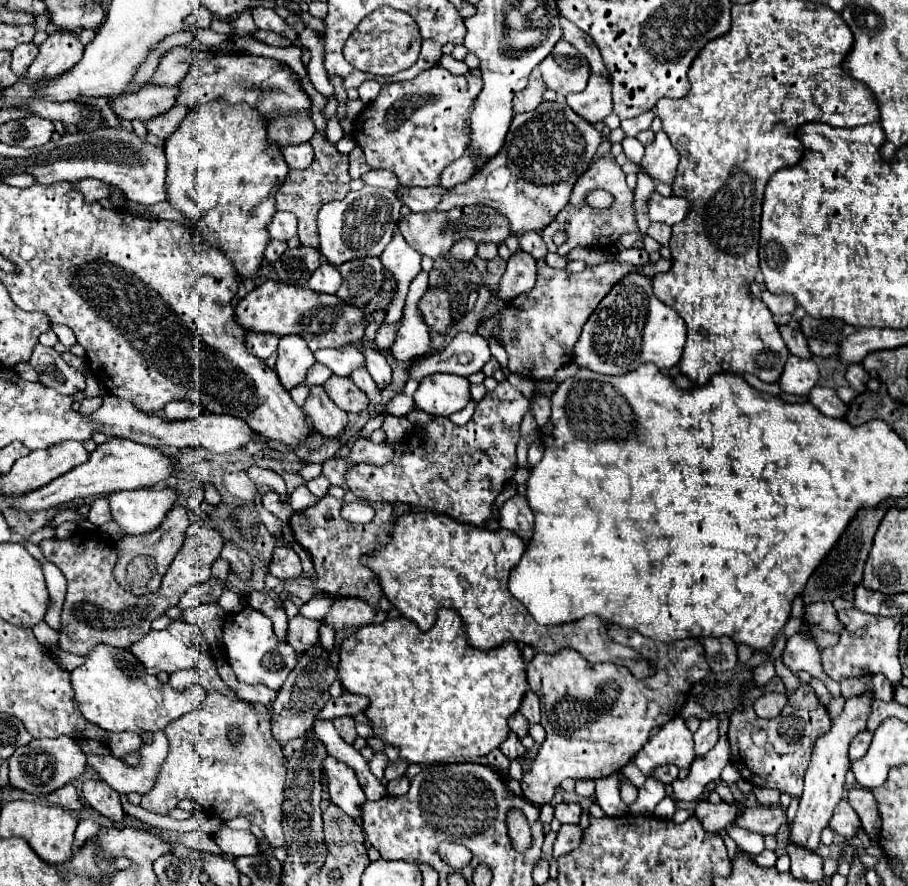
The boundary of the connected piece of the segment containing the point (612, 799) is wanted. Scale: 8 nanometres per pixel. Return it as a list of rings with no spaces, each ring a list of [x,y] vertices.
[[[603,777],[599,781],[595,781],[595,799],[597,805],[605,811],[605,815],[609,817],[617,817],[617,815],[625,815],[627,813],[627,805],[621,801],[619,797],[619,777]]]

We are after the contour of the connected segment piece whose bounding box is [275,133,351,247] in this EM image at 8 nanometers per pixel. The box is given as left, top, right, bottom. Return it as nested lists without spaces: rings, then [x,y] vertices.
[[[315,133],[309,141],[313,145],[315,151],[315,159],[313,163],[305,169],[305,171],[295,171],[289,173],[287,179],[283,181],[283,185],[277,189],[275,193],[275,201],[277,201],[277,211],[289,211],[293,215],[297,215],[299,219],[299,239],[303,245],[311,245],[311,247],[319,247],[319,235],[317,235],[317,211],[321,209],[321,205],[333,201],[333,199],[343,199],[349,193],[349,157],[345,153],[339,153],[337,147],[333,143],[329,143],[325,139],[325,133]]]

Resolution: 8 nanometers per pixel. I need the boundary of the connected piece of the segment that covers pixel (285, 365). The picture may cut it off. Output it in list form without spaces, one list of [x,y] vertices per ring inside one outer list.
[[[297,335],[281,337],[275,371],[285,389],[293,389],[295,385],[299,385],[313,363],[315,363],[315,357],[309,351],[303,337],[297,337]]]

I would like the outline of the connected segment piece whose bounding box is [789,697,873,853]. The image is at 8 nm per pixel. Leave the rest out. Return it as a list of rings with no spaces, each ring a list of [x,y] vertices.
[[[857,697],[857,699],[845,701],[845,709],[839,717],[833,719],[831,731],[819,737],[819,741],[815,743],[815,753],[811,755],[811,763],[805,773],[805,787],[799,801],[799,809],[797,809],[795,821],[791,823],[791,835],[789,835],[791,845],[809,849],[813,853],[817,851],[821,831],[827,827],[827,821],[831,819],[831,813],[839,803],[839,799],[845,797],[845,775],[849,771],[847,749],[851,739],[857,733],[865,731],[865,721],[871,713],[871,703],[873,703],[871,697]]]

